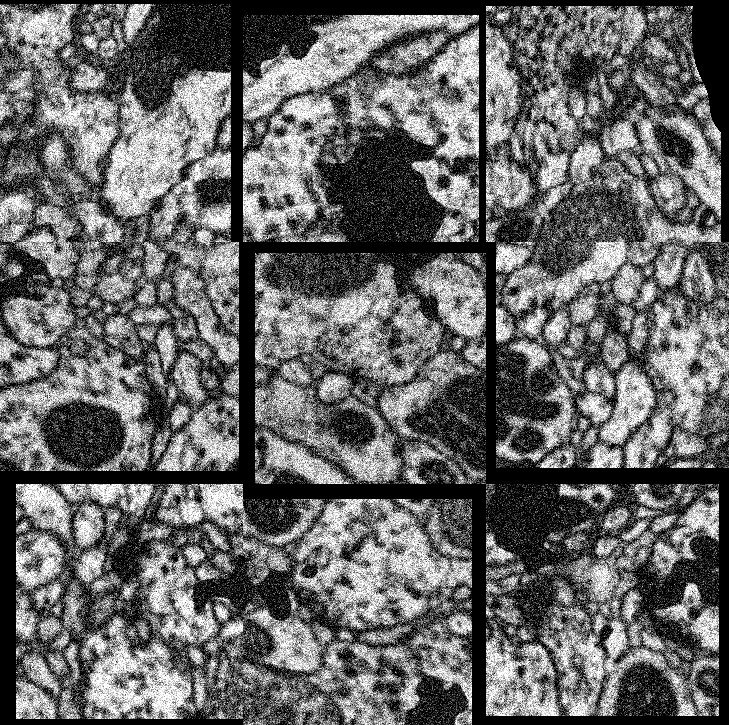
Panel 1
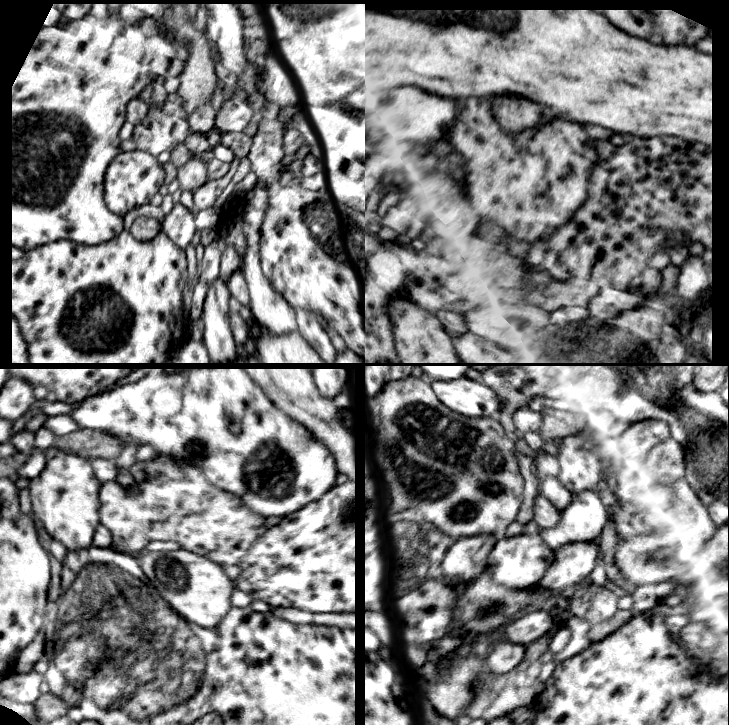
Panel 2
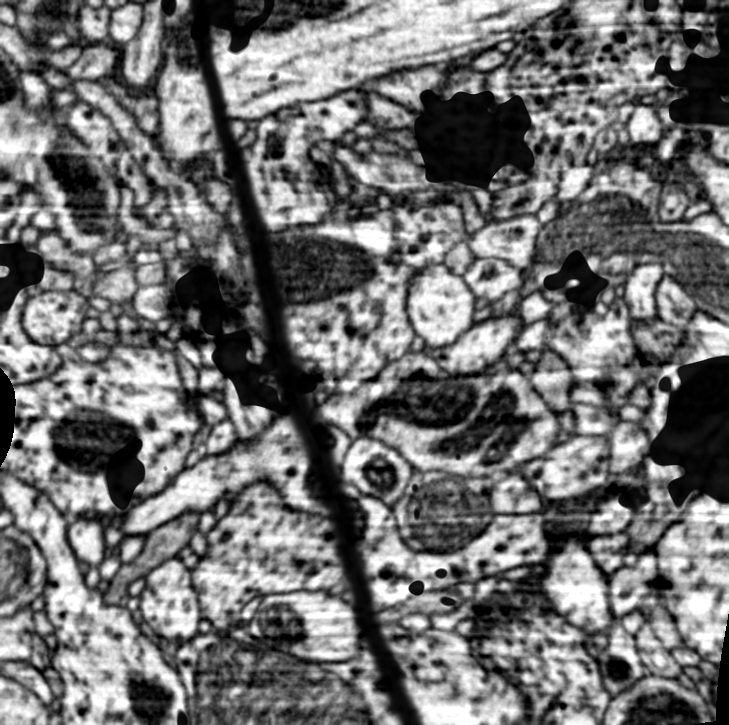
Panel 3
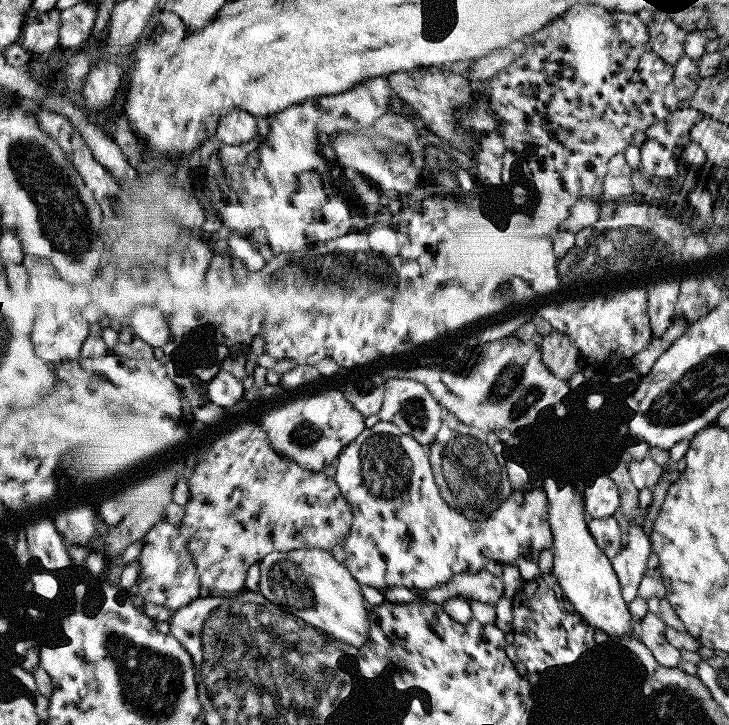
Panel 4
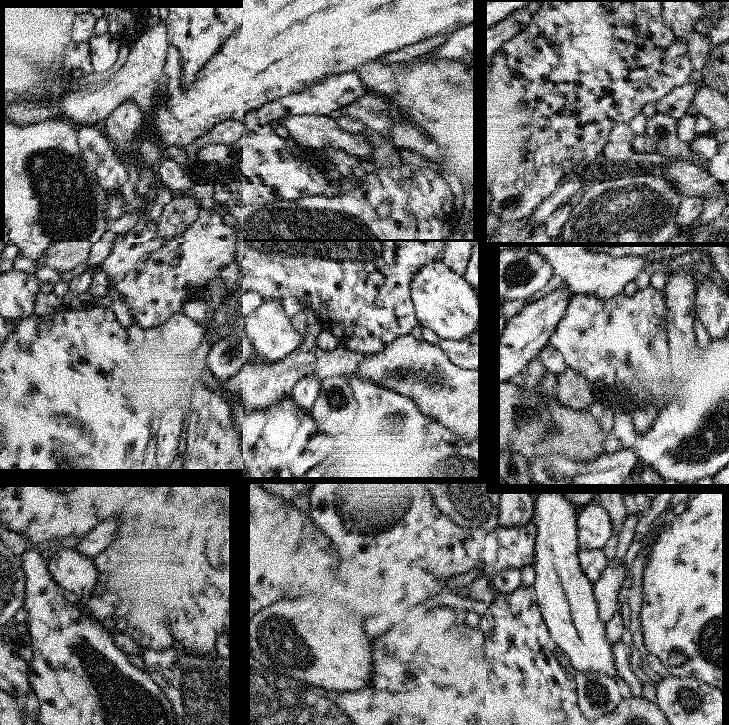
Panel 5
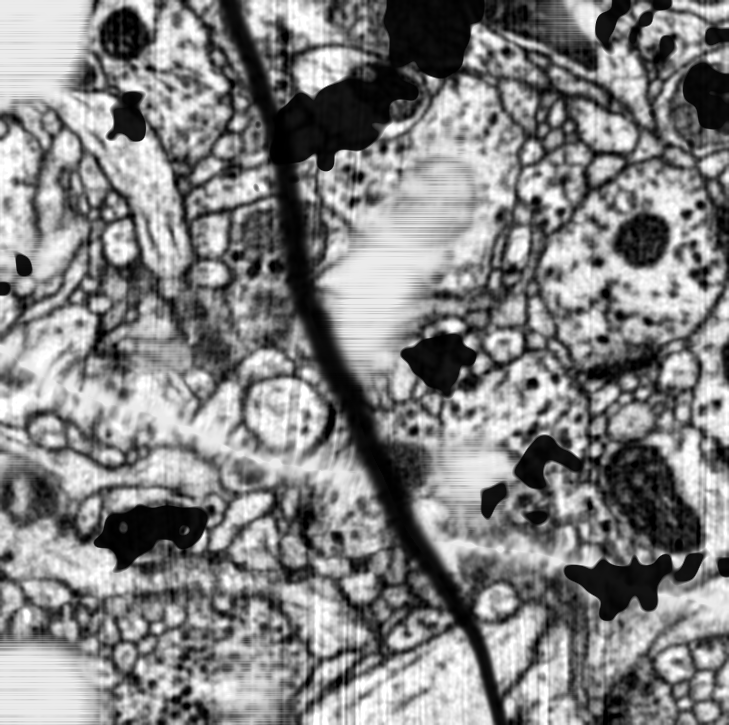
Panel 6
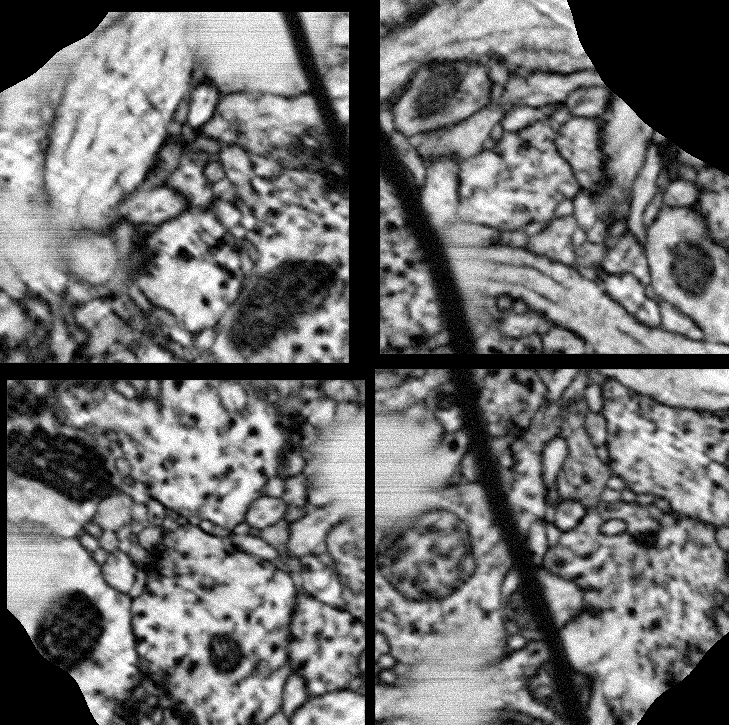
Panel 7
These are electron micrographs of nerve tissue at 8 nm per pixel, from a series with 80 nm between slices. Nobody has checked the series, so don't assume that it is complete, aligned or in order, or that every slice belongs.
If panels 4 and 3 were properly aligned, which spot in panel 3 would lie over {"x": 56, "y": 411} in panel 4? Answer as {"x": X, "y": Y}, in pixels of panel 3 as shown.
{"x": 53, "y": 383}

